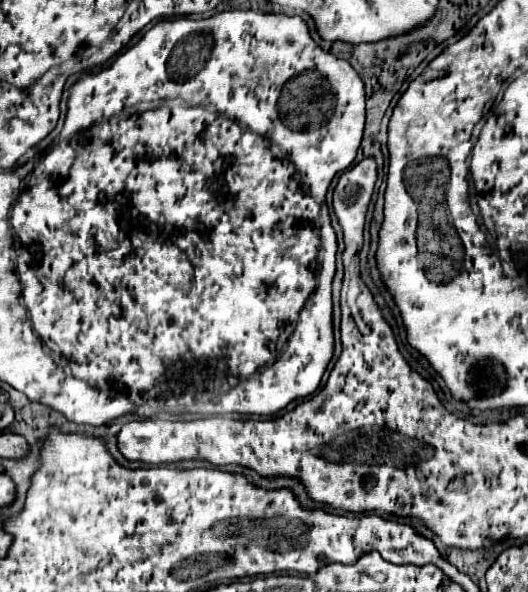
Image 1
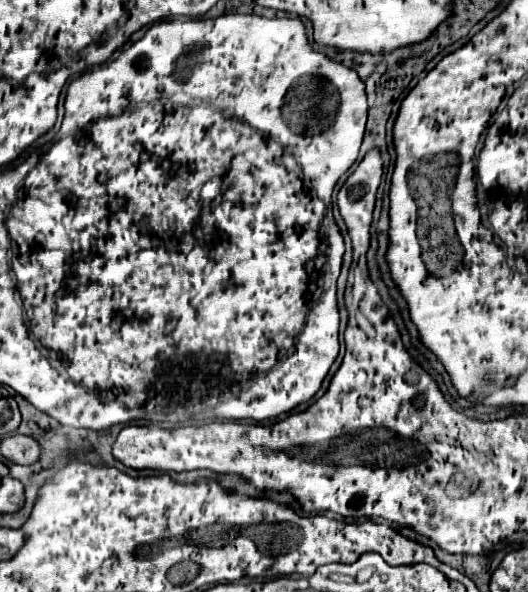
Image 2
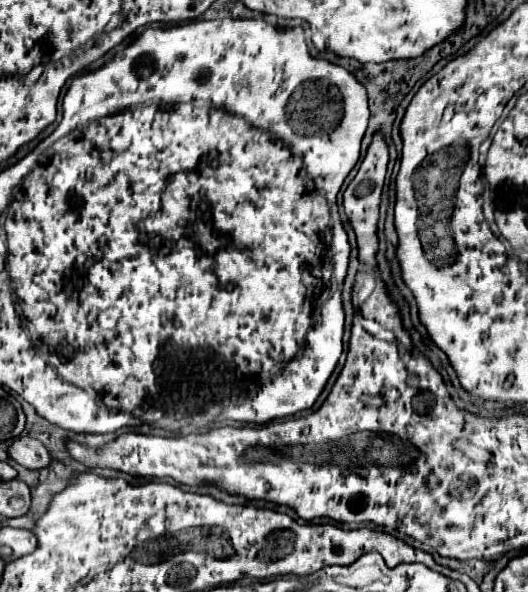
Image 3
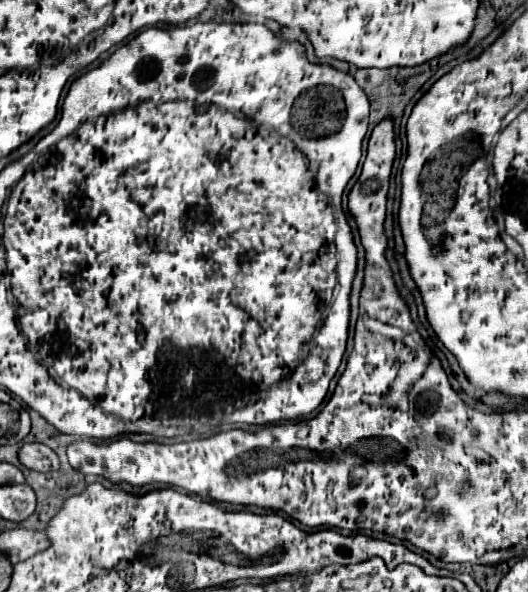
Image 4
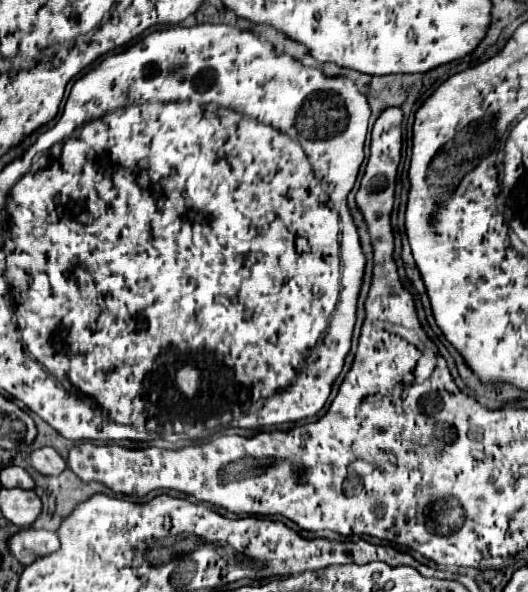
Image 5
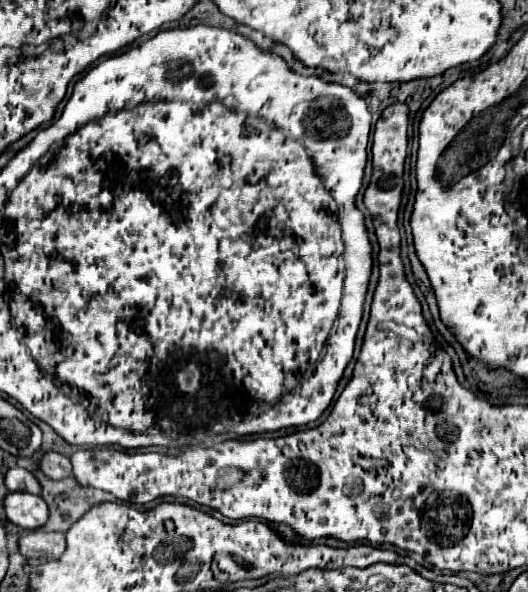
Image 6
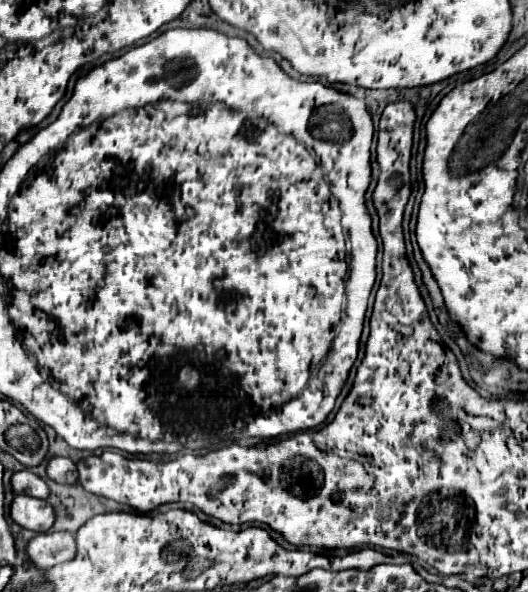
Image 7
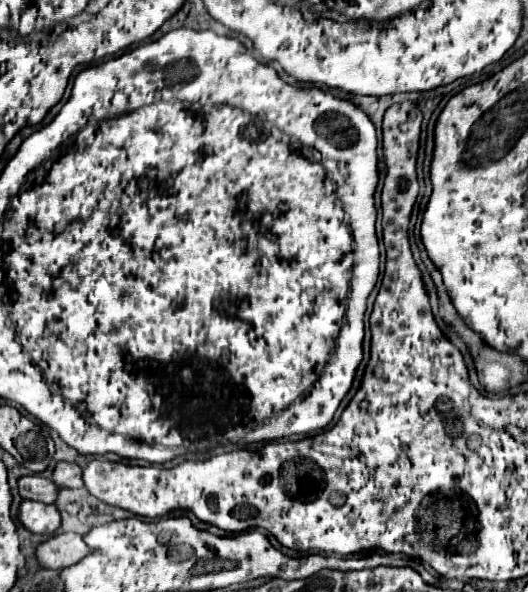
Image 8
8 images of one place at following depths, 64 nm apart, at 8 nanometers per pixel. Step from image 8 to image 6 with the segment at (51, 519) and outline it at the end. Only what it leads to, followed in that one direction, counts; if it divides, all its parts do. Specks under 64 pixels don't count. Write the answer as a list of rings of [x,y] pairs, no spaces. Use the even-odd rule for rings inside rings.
[[[8,492],[4,498],[4,510],[12,524],[30,530],[40,528],[48,518],[46,502],[30,492]]]

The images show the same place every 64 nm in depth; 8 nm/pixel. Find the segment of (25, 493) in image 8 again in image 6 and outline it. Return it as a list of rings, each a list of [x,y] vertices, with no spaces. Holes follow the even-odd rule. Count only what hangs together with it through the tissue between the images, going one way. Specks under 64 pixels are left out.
[[[14,466],[6,472],[4,476],[4,484],[8,490],[26,490],[30,494],[40,494],[40,486],[38,486],[38,480],[32,472],[20,468],[20,466]]]

